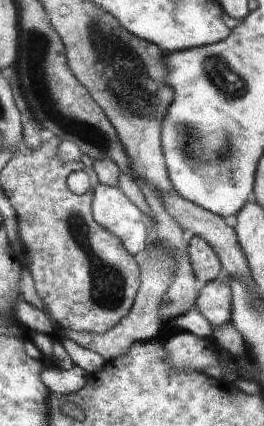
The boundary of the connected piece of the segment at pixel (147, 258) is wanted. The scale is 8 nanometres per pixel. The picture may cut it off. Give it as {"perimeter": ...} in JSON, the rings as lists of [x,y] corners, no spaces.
{"perimeter":[[[153,243],[139,257],[141,285],[137,295],[134,297],[134,307],[130,309],[130,312],[122,320],[119,320],[113,328],[103,333],[77,332],[60,328],[57,336],[62,339],[71,338],[83,347],[96,351],[105,362],[119,356],[126,356],[135,342],[153,339],[157,335],[157,331],[159,331],[157,307],[159,307],[159,301],[166,292],[167,286],[171,283],[172,266],[170,265],[170,258],[159,252]]]}

